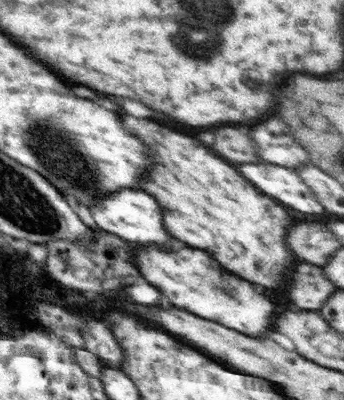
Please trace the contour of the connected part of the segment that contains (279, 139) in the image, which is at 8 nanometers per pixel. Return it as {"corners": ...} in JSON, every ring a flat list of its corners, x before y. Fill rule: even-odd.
{"corners":[[271,119,267,123,261,123,253,129,250,136,255,140,255,148,261,159,273,165,289,169,311,165,309,153,295,141,283,119]]}

